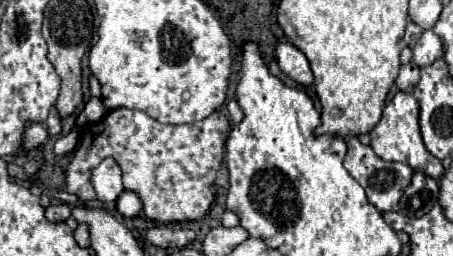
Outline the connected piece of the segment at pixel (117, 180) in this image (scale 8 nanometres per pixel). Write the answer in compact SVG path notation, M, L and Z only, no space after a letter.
M112 157L102 159L102 163L96 169L92 169L90 183L92 183L94 191L96 191L96 197L100 201L104 201L104 203L116 201L118 195L124 191L122 171L120 171L118 163Z

